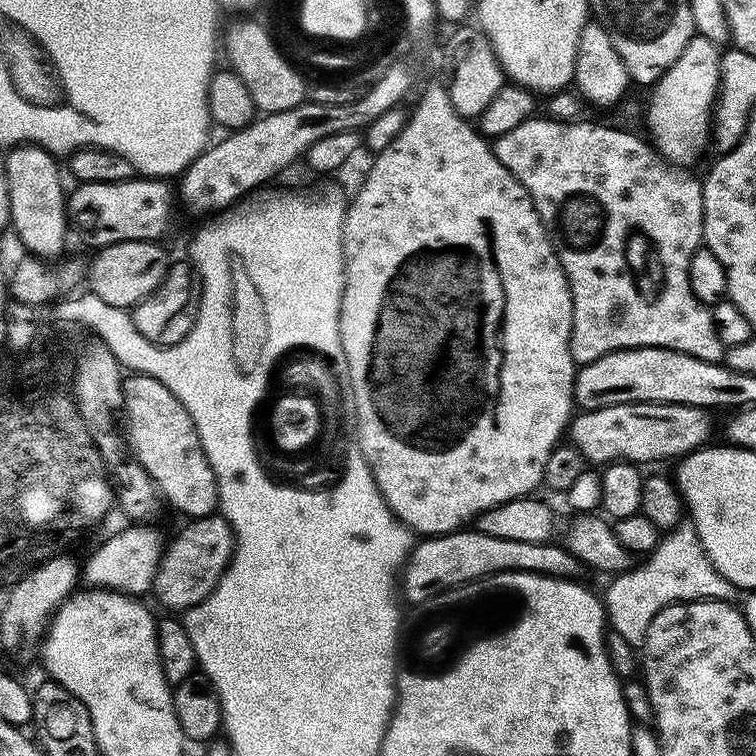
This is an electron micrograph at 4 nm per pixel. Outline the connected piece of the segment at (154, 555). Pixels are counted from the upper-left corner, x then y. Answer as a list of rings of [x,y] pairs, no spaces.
[[[136,522],[124,528],[117,536],[109,538],[92,552],[92,557],[82,564],[82,580],[92,588],[106,588],[113,592],[127,592],[129,596],[143,597],[152,592],[152,583],[160,565],[162,540],[147,523]]]

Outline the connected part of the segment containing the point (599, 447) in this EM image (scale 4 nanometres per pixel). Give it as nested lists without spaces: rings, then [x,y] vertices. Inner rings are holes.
[[[615,404],[605,408],[589,408],[573,415],[570,421],[570,443],[592,466],[664,460],[667,456],[683,458],[709,443],[712,416],[709,409],[695,408],[689,404]]]

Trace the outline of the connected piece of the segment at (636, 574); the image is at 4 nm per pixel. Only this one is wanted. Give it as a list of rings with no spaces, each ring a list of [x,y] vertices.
[[[682,522],[670,532],[665,532],[656,541],[653,552],[626,572],[613,575],[612,585],[602,592],[602,603],[611,631],[626,637],[644,641],[650,622],[666,606],[683,604],[694,600],[735,601],[738,589],[723,577],[707,556],[699,534],[691,522]]]

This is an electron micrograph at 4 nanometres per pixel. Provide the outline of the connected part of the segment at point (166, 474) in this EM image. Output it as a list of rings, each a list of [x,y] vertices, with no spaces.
[[[139,374],[129,377],[124,380],[123,411],[126,416],[128,412],[126,439],[132,455],[148,471],[161,497],[188,516],[184,518],[213,515],[218,508],[218,486],[214,470],[202,450],[194,418],[190,418],[186,406],[182,406],[158,378]]]

